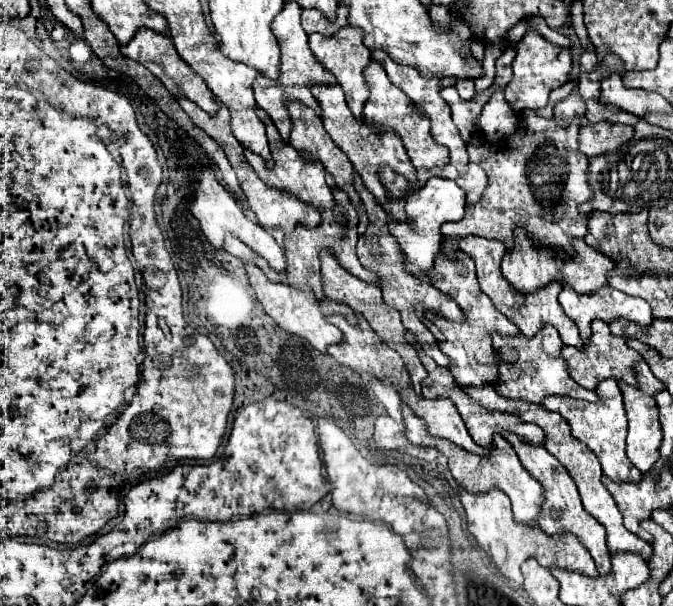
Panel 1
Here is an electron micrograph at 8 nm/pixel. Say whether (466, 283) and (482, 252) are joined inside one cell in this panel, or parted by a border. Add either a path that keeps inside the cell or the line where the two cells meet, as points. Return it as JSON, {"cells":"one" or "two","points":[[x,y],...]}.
{"cells":"two","points":[[460,250],[467,253],[474,260],[480,289],[490,297],[494,307],[520,329],[521,334]]}

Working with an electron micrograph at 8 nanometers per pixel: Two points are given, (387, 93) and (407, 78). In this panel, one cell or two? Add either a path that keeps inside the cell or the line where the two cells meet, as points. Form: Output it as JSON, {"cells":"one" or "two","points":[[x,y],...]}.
{"cells":"two","points":[[371,60],[377,61],[384,67],[389,80],[414,102],[416,109],[422,115],[425,115],[430,120],[430,133],[434,141],[448,148]]}

